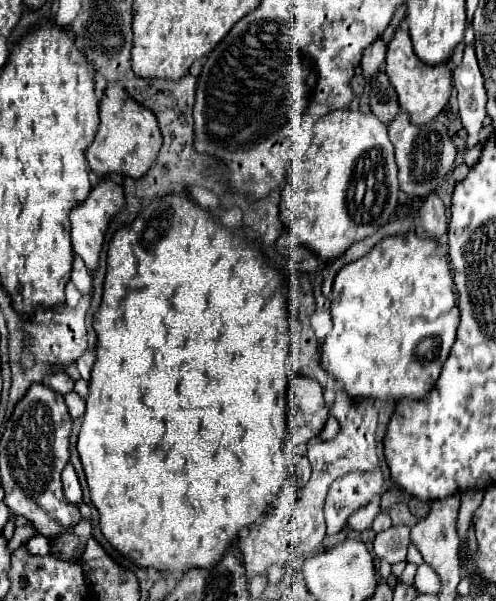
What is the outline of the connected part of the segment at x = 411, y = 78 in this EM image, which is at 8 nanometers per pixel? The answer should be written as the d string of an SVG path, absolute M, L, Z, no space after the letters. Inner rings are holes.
M398 28L394 38L388 44L388 54L386 54L386 74L390 76L392 86L398 92L398 102L404 112L410 114L410 120L414 124L424 124L434 120L448 104L450 92L452 92L452 66L450 62L444 64L424 64L412 50L410 34L404 28Z

